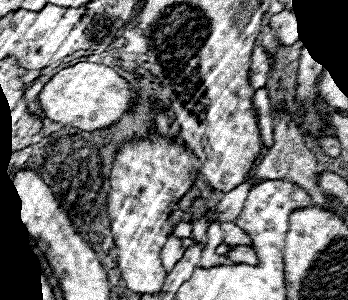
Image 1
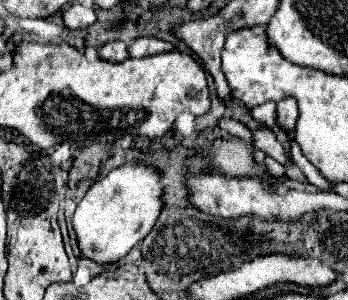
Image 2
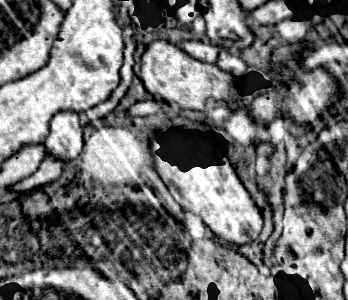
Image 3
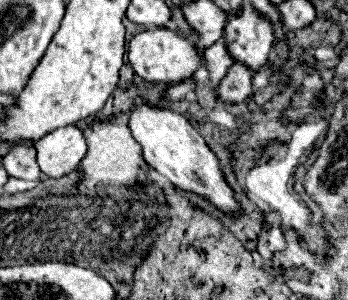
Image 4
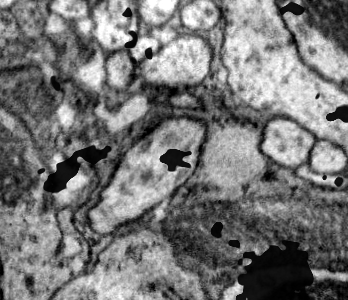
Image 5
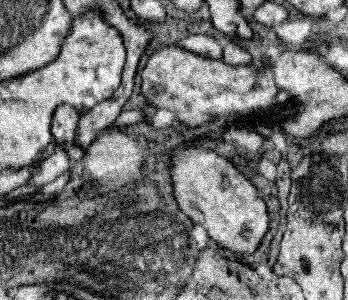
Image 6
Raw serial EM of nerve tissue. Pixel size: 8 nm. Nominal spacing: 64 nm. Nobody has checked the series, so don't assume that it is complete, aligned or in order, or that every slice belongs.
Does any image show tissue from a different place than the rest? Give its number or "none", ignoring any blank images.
none

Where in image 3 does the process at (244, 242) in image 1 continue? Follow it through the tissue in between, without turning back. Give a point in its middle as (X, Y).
(50, 168)

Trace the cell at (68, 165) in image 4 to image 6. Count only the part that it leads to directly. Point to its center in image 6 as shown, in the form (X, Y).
(64, 120)

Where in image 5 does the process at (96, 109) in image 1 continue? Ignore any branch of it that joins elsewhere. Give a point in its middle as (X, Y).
(152, 172)

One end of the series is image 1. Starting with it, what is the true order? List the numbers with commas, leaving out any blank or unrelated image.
1, 2, 6, 3, 5, 4

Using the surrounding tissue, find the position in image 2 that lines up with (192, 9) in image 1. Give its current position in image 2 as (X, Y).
(37, 101)

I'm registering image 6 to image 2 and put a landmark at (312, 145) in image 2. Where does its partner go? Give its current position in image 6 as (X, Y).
(35, 145)

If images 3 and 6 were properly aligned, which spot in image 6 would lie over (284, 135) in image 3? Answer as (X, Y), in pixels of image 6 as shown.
(285, 134)

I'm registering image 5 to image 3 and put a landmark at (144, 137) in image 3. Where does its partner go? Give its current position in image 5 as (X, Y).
(201, 137)

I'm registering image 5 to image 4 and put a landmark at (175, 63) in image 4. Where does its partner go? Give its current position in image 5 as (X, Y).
(174, 61)

